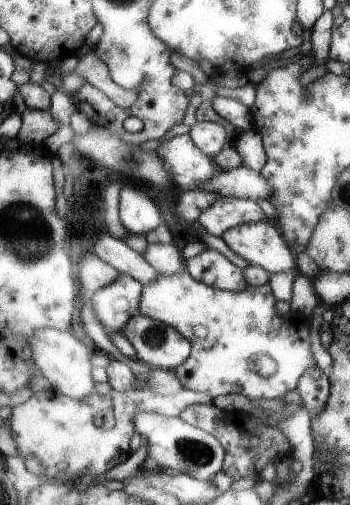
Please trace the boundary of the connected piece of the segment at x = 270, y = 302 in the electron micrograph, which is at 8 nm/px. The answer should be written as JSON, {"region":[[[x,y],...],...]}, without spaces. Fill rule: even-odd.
{"region":[[[188,270],[177,274],[159,274],[151,284],[145,286],[141,312],[155,320],[175,326],[193,342],[191,358],[179,366],[176,372],[187,389],[209,393],[213,398],[224,394],[243,394],[253,400],[263,398],[282,398],[285,394],[298,390],[299,380],[305,372],[319,366],[313,352],[313,317],[294,314],[284,315],[277,310],[278,298],[271,283],[265,286],[250,286],[245,292],[233,292],[222,288],[213,288],[204,282],[195,280]],[[271,356],[277,362],[277,370],[271,376],[263,376],[257,370],[257,360]]]}

